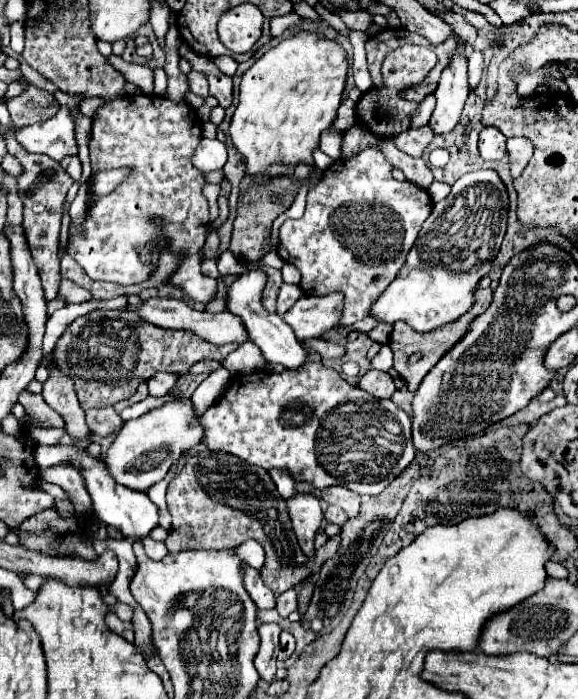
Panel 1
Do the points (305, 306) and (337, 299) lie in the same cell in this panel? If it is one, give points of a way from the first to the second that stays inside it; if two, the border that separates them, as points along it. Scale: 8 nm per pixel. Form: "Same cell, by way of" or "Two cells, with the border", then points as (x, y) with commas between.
Same cell, by way of (310, 303)

